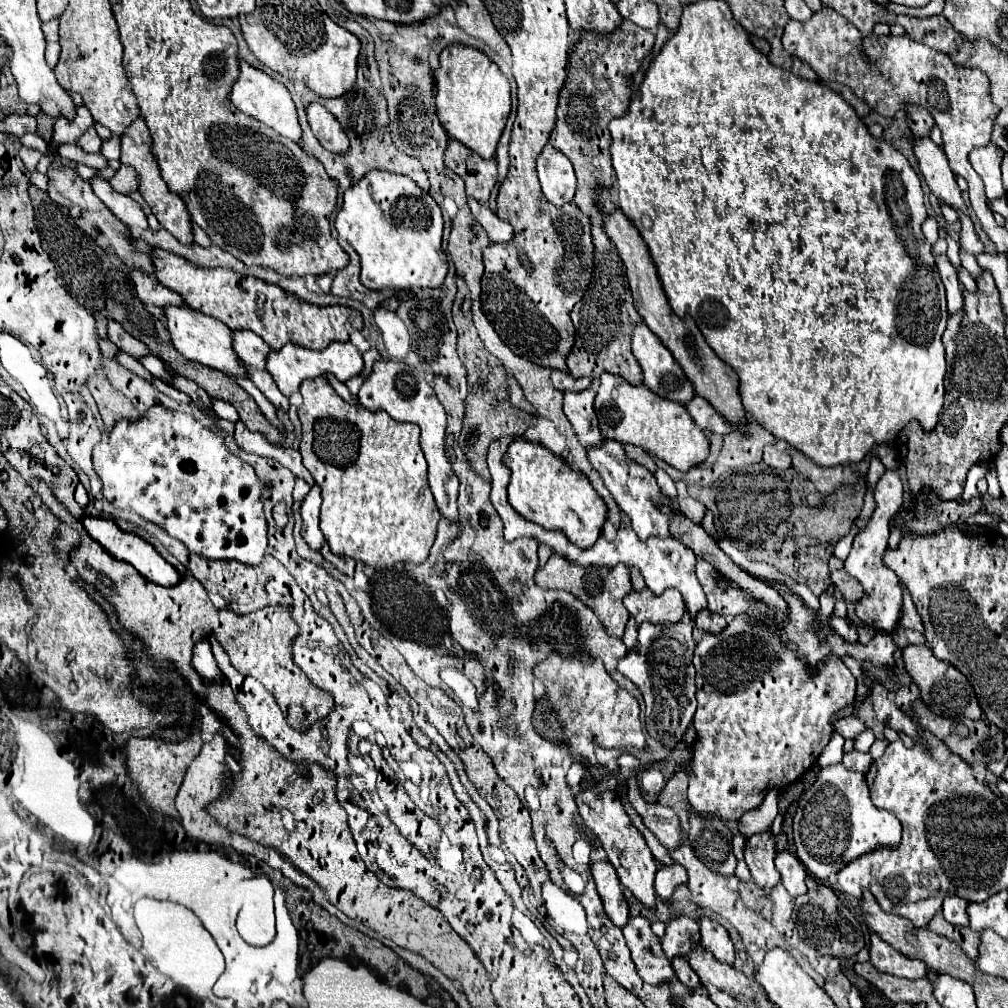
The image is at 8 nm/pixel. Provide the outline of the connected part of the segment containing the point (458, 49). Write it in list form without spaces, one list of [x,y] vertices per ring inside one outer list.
[[[447,46],[439,58],[441,66],[435,72],[435,102],[445,132],[469,150],[475,150],[481,158],[493,158],[511,112],[509,80],[489,56],[471,46]]]

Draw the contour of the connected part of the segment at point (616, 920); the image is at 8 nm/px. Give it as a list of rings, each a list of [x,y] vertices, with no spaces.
[[[593,862],[591,872],[593,872],[597,892],[603,900],[607,916],[615,926],[623,928],[629,920],[629,902],[623,896],[623,886],[619,882],[619,876],[615,874],[609,862]]]

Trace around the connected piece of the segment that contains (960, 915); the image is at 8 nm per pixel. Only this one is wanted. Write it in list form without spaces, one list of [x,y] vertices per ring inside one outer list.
[[[947,896],[943,900],[943,916],[955,926],[967,926],[967,900],[959,896]]]

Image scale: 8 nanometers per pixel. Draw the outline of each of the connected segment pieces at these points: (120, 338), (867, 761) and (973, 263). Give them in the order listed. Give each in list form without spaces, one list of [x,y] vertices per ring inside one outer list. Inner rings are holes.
[[[109,322],[109,326],[107,326],[107,334],[109,334],[109,340],[111,340],[119,350],[131,354],[131,356],[137,358],[137,360],[149,354],[147,346],[143,346],[143,342],[135,340],[131,334],[127,334],[127,332],[119,326],[119,322]]]
[[[857,750],[843,754],[843,766],[849,770],[855,770],[855,772],[861,772],[861,774],[865,774],[869,770],[871,762],[873,762],[871,754],[863,754]]]
[[[959,252],[959,256],[961,256],[961,264],[963,264],[963,268],[965,268],[971,276],[975,276],[975,274],[979,274],[979,272],[985,272],[985,270],[977,264],[977,260],[975,260],[971,254]]]

